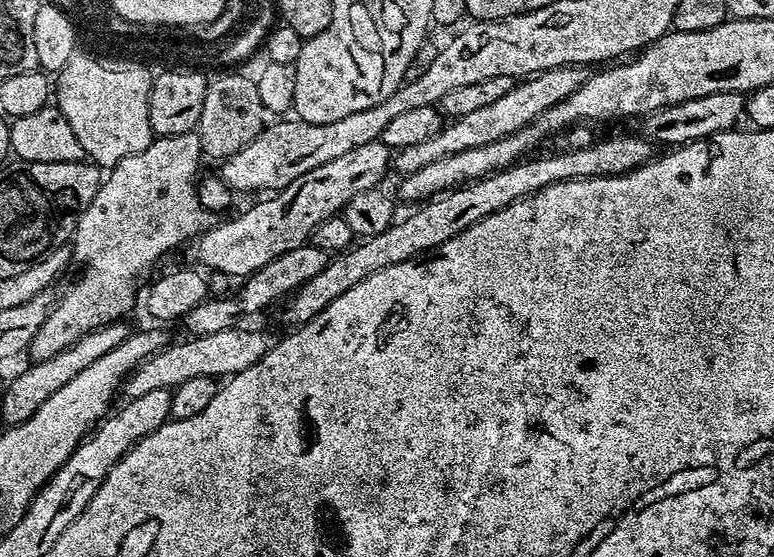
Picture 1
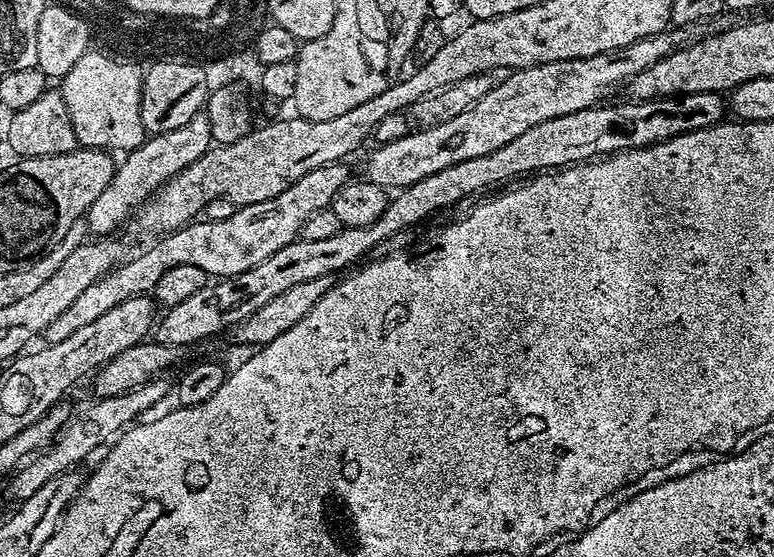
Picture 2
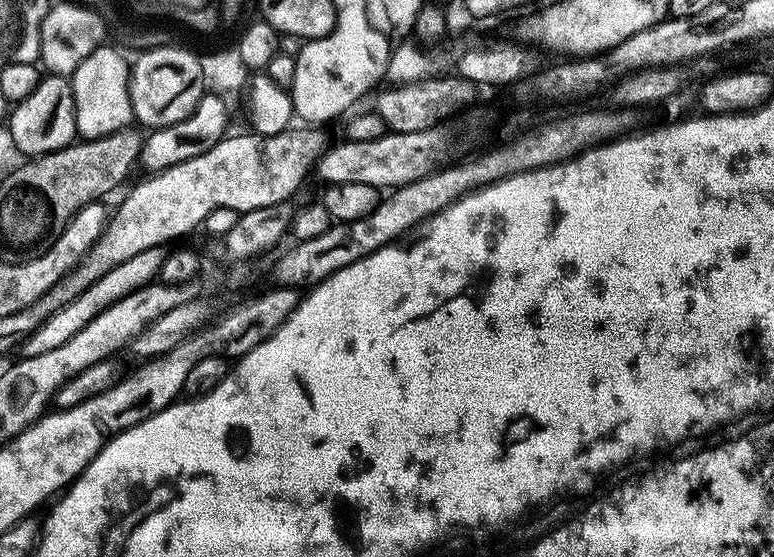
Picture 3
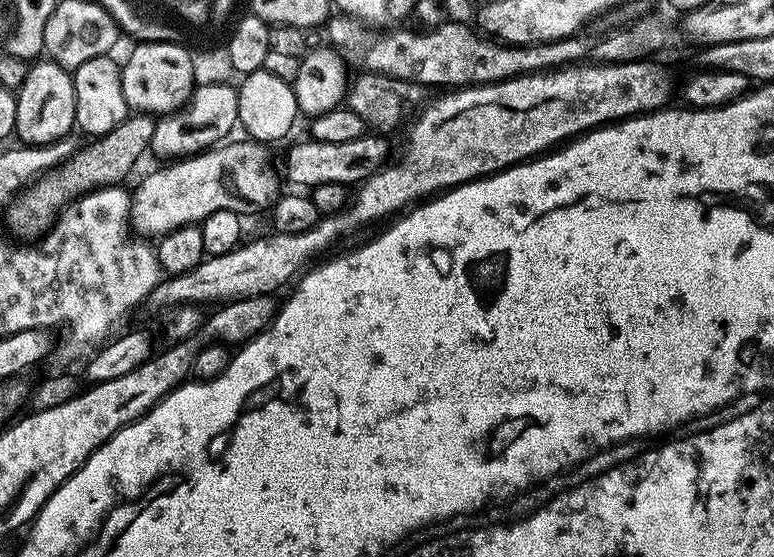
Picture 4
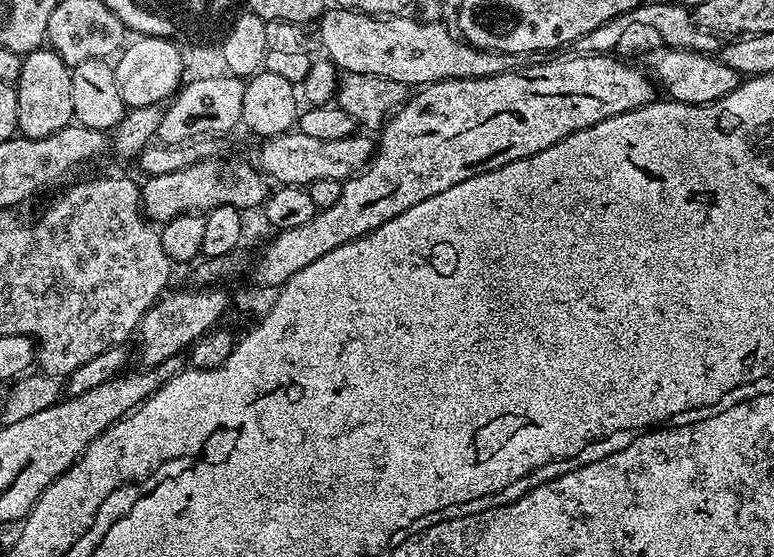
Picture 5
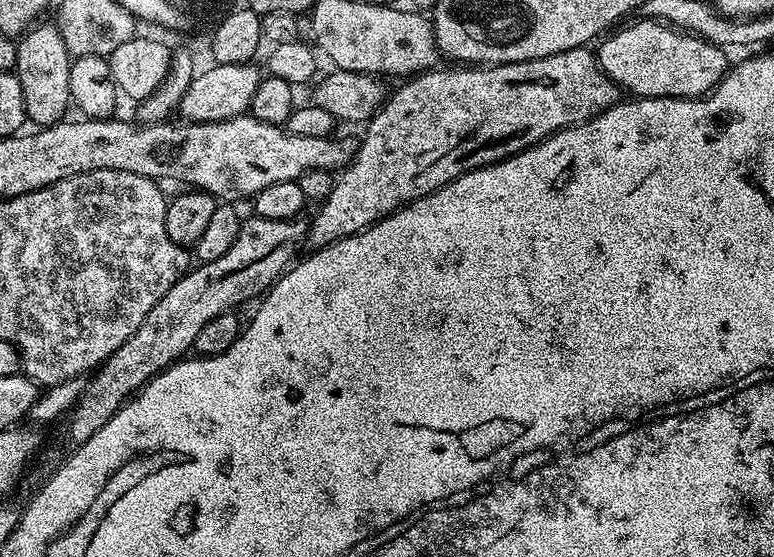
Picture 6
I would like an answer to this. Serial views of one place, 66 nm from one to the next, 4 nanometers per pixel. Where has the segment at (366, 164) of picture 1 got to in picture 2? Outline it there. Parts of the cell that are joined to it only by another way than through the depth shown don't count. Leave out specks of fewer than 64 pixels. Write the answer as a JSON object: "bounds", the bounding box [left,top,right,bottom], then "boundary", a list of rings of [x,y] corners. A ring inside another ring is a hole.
{"bounds":[43,162,349,343],"boundary":[[[344,162],[318,166],[310,170],[310,174],[302,174],[298,182],[286,186],[286,190],[282,190],[282,194],[278,194],[273,200],[237,207],[232,217],[221,221],[204,218],[161,235],[157,244],[150,245],[133,260],[130,258],[117,264],[101,280],[94,282],[94,286],[82,290],[82,294],[74,298],[74,306],[70,306],[70,310],[64,311],[63,314],[58,314],[58,318],[54,318],[50,326],[46,326],[43,343],[62,342],[62,338],[70,338],[74,330],[82,330],[82,326],[90,326],[94,318],[102,318],[106,310],[135,296],[155,293],[162,274],[174,270],[174,266],[198,266],[209,278],[223,278],[242,274],[258,266],[258,262],[266,262],[270,254],[282,250],[282,246],[290,246],[290,242],[297,240],[302,226],[312,214],[332,207],[332,200],[340,188],[349,183],[348,166]]]}

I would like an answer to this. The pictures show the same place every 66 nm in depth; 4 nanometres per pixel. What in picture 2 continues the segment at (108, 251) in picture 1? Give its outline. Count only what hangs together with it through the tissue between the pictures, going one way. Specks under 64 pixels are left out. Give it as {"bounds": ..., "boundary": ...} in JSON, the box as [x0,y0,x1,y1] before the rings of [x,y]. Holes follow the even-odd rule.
{"bounds":[86,114,213,234],"boundary":[[[204,114],[195,116],[190,122],[186,122],[186,126],[178,126],[178,130],[170,130],[166,134],[158,134],[157,136],[149,135],[143,144],[139,144],[137,148],[132,149],[117,163],[114,178],[110,178],[110,186],[106,186],[106,190],[102,190],[99,196],[90,206],[90,210],[86,214],[86,228],[92,234],[112,234],[116,227],[127,218],[128,215],[135,213],[145,202],[152,199],[159,192],[163,184],[173,180],[179,172],[186,170],[186,166],[190,166],[195,160],[200,160],[208,153],[208,149],[213,147],[213,141],[210,130],[210,122]]]}

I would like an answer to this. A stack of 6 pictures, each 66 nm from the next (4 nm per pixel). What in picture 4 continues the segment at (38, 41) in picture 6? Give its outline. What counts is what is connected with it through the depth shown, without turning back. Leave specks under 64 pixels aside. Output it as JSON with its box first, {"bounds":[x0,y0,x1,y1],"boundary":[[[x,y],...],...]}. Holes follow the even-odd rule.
{"bounds":[15,62,76,146],"boundary":[[[51,62],[33,63],[28,70],[28,78],[15,93],[16,98],[16,130],[15,139],[24,146],[43,146],[63,141],[68,131],[73,131],[76,122],[76,81],[73,73],[67,68]]]}

